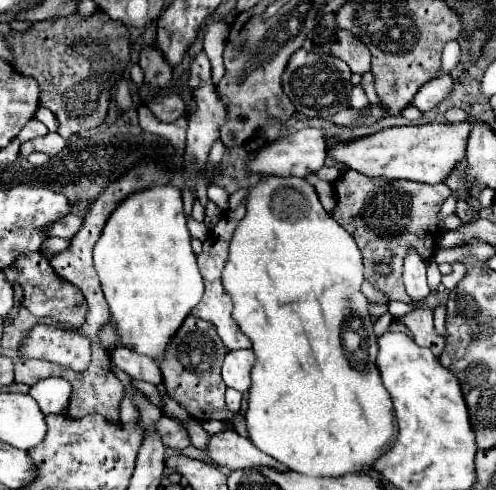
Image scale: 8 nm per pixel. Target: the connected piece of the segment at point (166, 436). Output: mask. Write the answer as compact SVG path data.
M163 416L163 418L157 422L157 432L163 436L163 444L165 444L165 446L183 450L183 448L187 448L187 446L191 444L185 426L183 426L181 422L177 422L175 418Z

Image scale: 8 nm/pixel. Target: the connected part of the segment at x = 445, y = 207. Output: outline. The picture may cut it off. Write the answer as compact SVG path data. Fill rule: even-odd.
M451 195L440 207L440 212L438 216L438 219L439 219L438 224L439 224L441 233L446 231L446 228L444 226L444 221L449 215L455 212L456 205L457 205L457 200L454 195Z

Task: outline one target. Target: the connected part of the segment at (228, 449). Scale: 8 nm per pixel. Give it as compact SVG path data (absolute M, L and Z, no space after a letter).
M233 430L209 434L205 454L211 458L213 464L223 466L227 470L239 470L249 466L269 466L275 470L287 470L287 466L279 464L277 460L261 452L259 448L253 446L249 438L243 438Z

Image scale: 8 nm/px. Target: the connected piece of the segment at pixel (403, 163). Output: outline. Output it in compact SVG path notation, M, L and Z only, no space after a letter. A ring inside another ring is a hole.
M471 122L461 124L425 124L425 126L391 126L381 132L355 138L349 142L335 142L327 156L347 168L367 176L385 176L395 180L415 180L437 184L447 178L455 164L463 158Z

